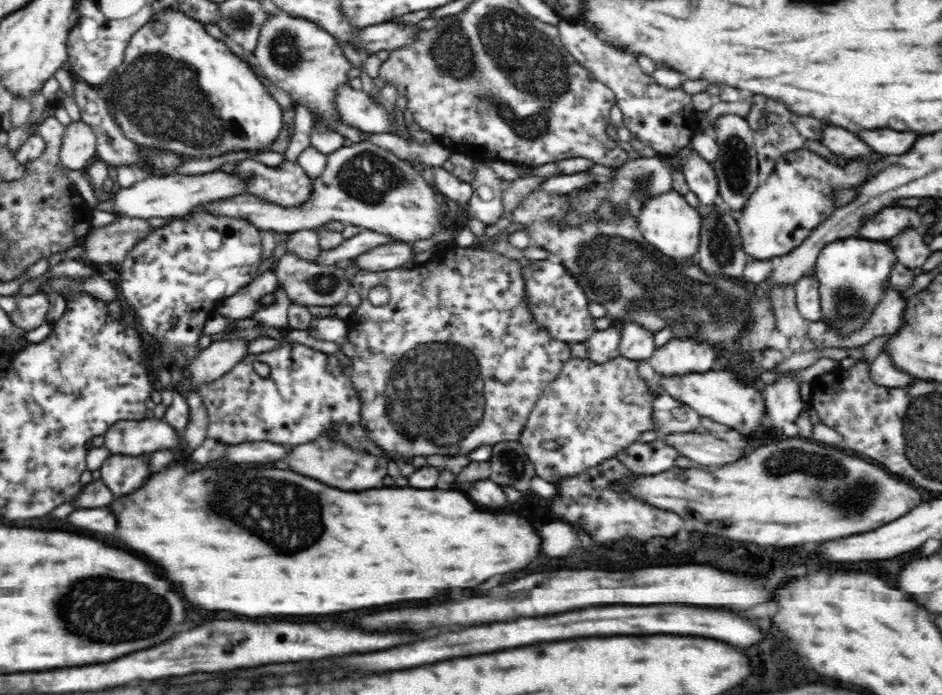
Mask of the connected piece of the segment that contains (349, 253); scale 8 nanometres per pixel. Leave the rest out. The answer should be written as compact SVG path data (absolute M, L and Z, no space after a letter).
M370 229L360 230L358 234L344 239L342 244L334 248L320 249L315 263L324 265L341 264L368 252L379 244L393 243L394 241L400 240L394 240L391 236Z

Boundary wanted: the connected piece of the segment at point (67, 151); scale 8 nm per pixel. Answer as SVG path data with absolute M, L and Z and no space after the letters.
M80 119L65 127L59 152L62 166L68 170L84 170L88 161L97 153L96 136L92 128Z

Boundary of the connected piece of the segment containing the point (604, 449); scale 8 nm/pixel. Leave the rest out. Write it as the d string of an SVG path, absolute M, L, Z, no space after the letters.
M617 357L614 360L603 362L602 364L596 364L594 361L589 359L578 359L572 358L571 360L566 361L563 364L562 370L555 379L550 382L549 387L545 389L545 392L541 395L541 398L537 400L537 403L532 409L530 418L528 419L527 425L522 431L522 436L519 438L519 441L522 443L530 463L533 464L535 474L539 477L542 477L550 482L556 483L558 480L566 479L568 476L574 476L584 472L597 464L602 463L603 461L614 459L615 456L620 452L622 448L628 448L630 444L638 440L638 437L642 432L646 430L655 430L653 426L652 418L652 402L655 401L655 398L660 396L660 394L651 394L649 391L658 391L650 390L647 387L647 383L638 375L638 362L634 360L628 360L625 357Z

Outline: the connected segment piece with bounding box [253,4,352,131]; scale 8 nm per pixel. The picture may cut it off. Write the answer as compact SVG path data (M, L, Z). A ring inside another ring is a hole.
M267 4L269 15L261 24L260 34L253 50L256 62L263 74L278 88L282 88L296 105L304 105L313 115L313 126L316 131L329 130L336 124L344 124L339 120L336 109L336 92L338 86L349 84L346 74L352 68L352 62L344 55L335 36L308 19L292 17L286 11Z

